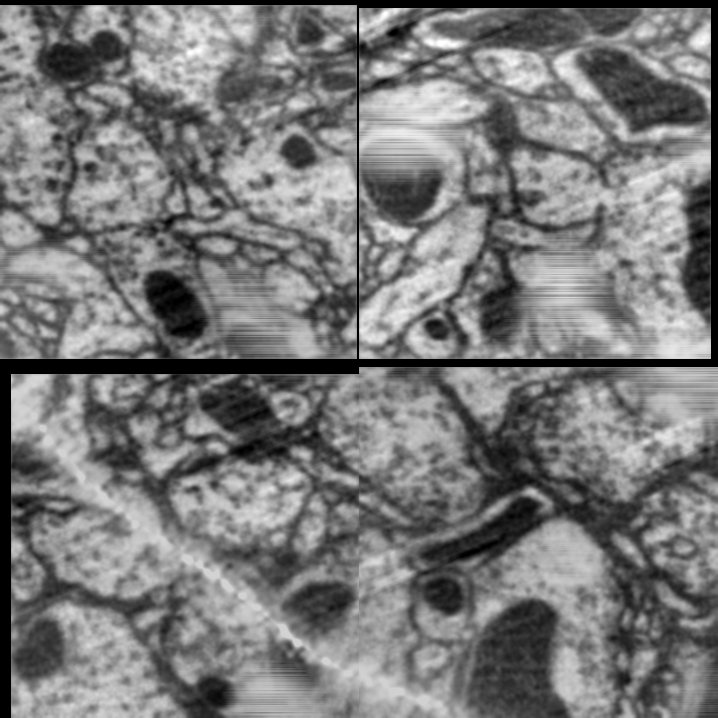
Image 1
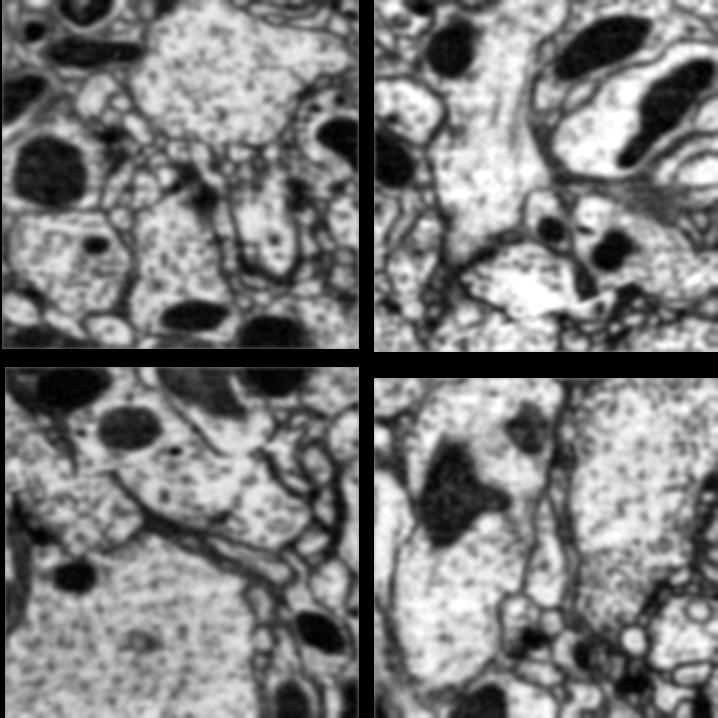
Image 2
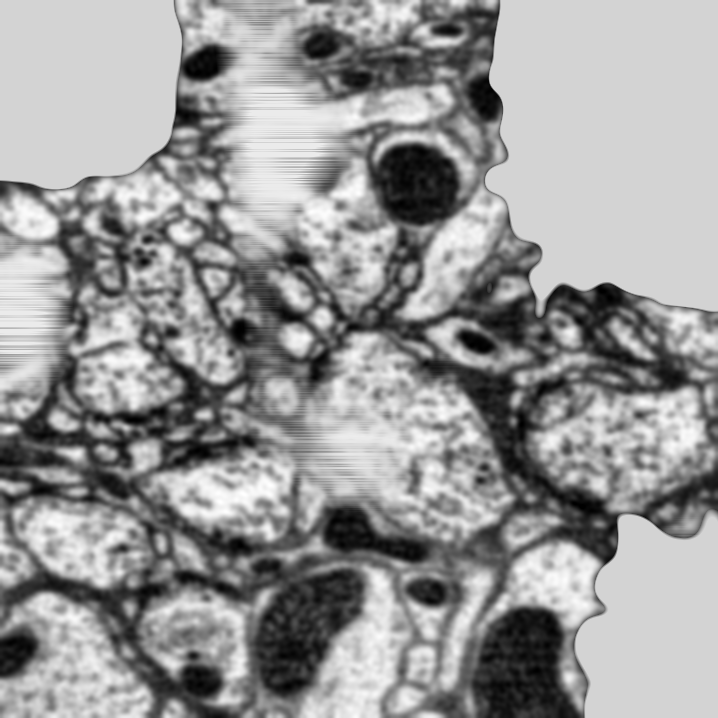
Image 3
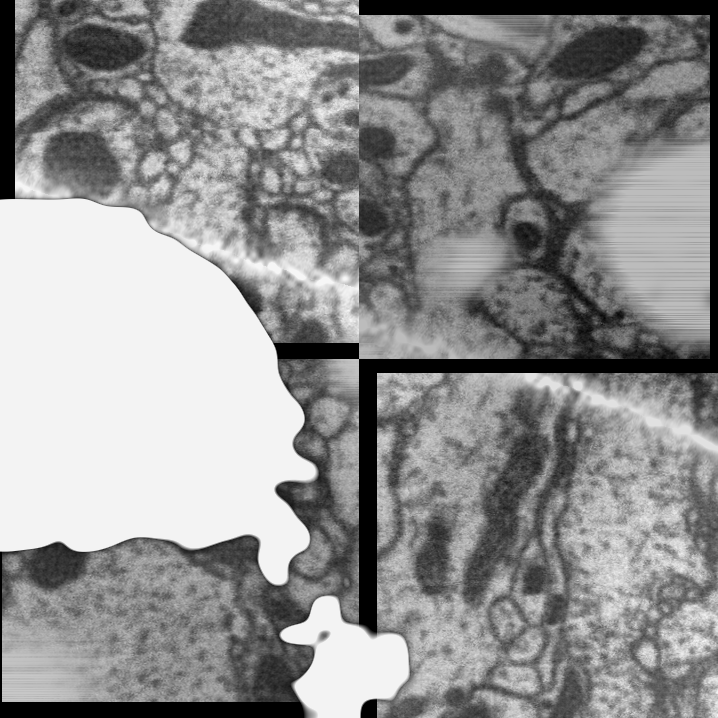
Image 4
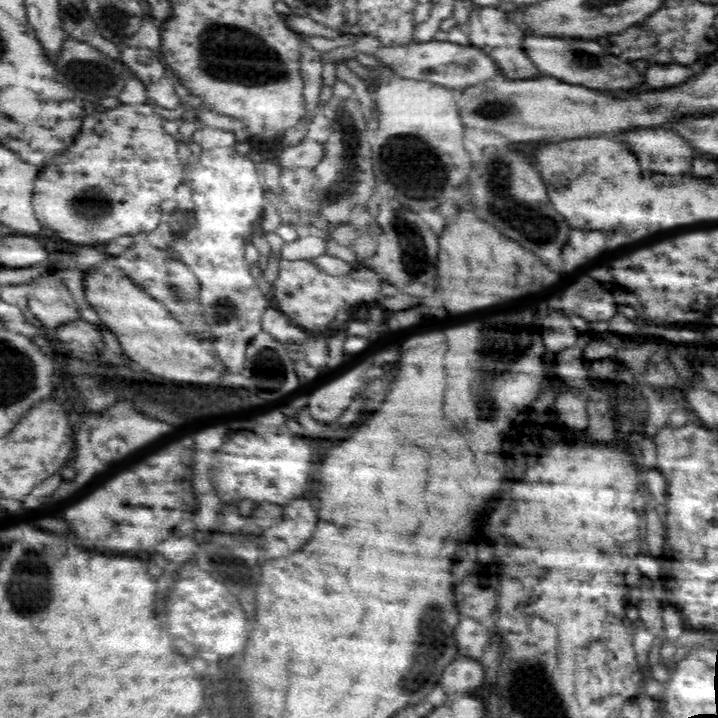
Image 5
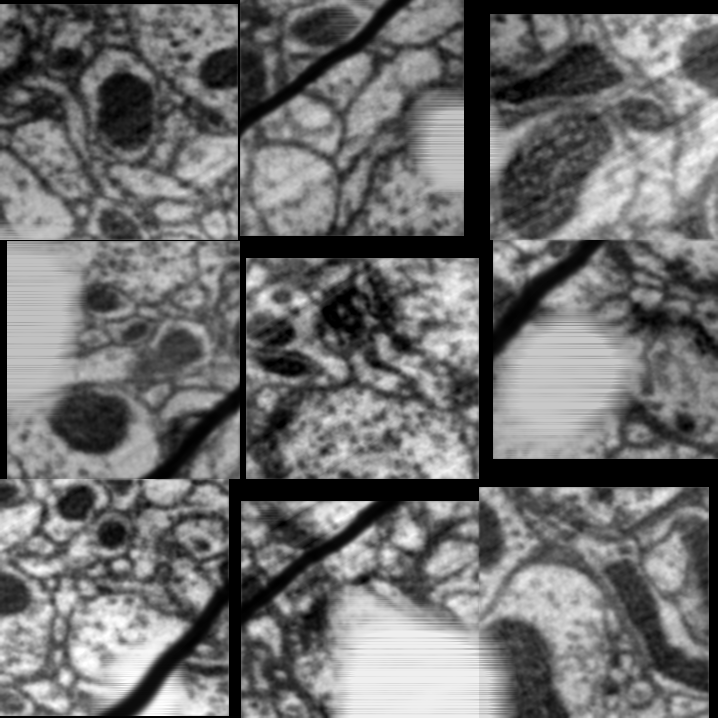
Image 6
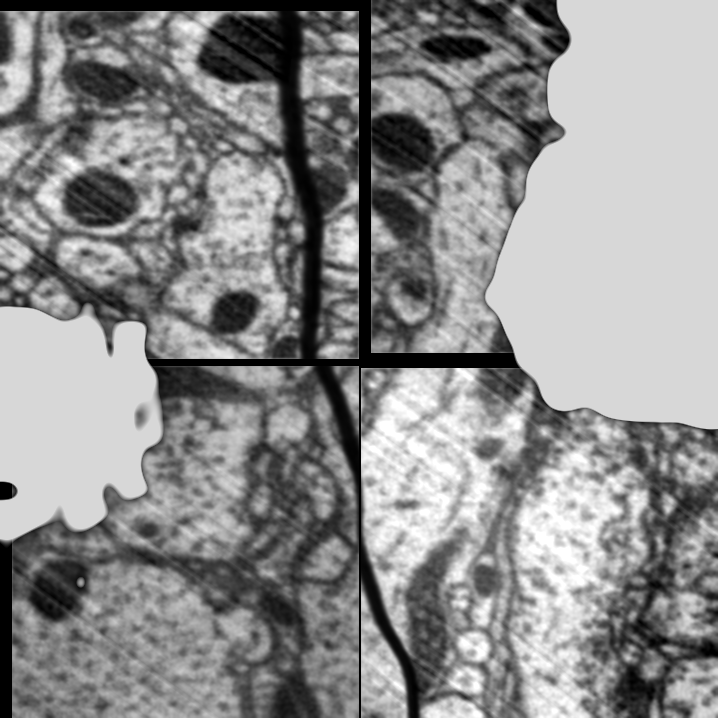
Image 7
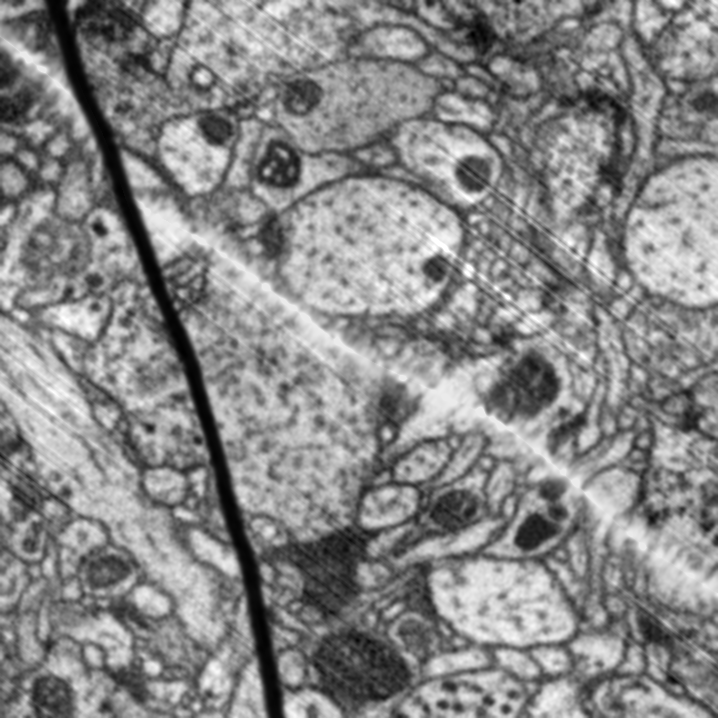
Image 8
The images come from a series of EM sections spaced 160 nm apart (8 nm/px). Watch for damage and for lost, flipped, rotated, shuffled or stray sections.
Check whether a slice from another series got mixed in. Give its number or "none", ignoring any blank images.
8

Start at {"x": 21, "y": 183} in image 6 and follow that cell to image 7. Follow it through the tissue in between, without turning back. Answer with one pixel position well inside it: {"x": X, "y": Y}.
{"x": 13, "y": 253}

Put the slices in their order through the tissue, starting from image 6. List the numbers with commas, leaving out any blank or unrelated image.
6, 3, 1, 5, 7, 4, 2

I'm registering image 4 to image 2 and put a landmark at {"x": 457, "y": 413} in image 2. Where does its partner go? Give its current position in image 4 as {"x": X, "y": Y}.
{"x": 454, "y": 417}

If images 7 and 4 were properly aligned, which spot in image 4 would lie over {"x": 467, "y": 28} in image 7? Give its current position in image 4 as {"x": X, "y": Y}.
{"x": 444, "y": 44}

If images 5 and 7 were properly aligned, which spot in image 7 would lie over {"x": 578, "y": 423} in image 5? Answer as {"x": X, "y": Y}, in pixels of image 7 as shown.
{"x": 579, "y": 452}

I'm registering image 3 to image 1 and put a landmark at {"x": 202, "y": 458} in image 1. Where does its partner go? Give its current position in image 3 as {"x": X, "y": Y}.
{"x": 198, "y": 448}

